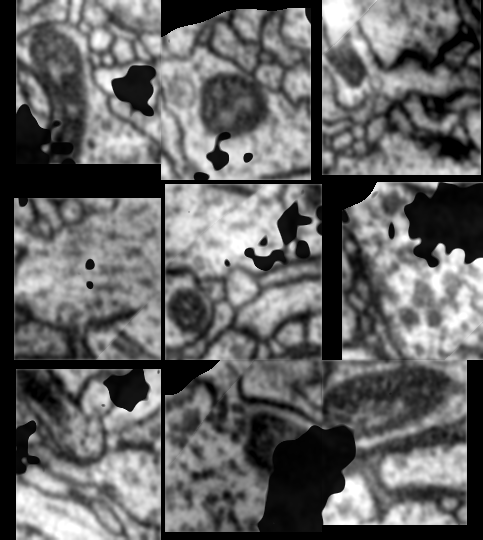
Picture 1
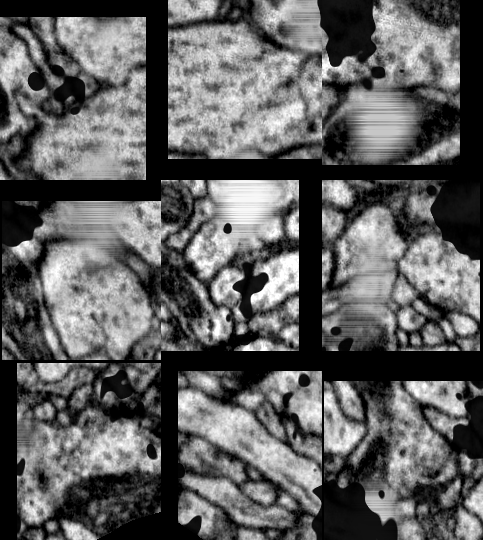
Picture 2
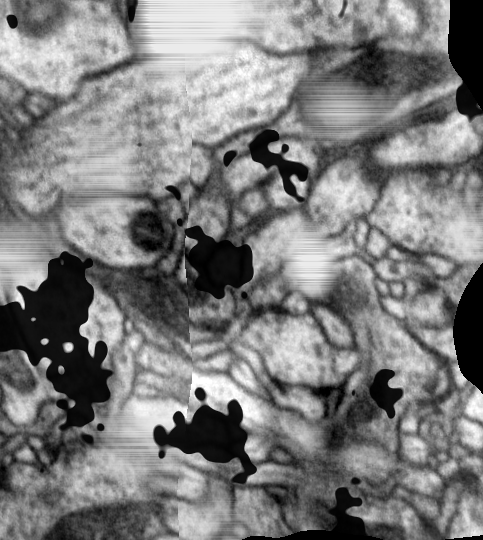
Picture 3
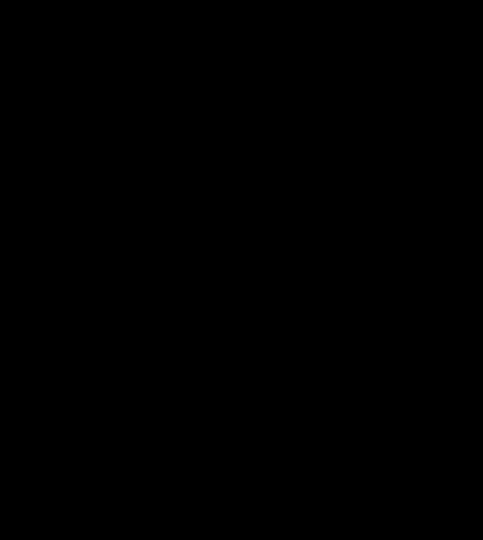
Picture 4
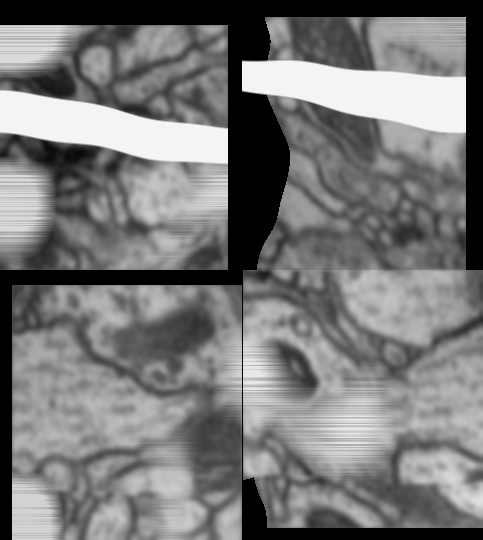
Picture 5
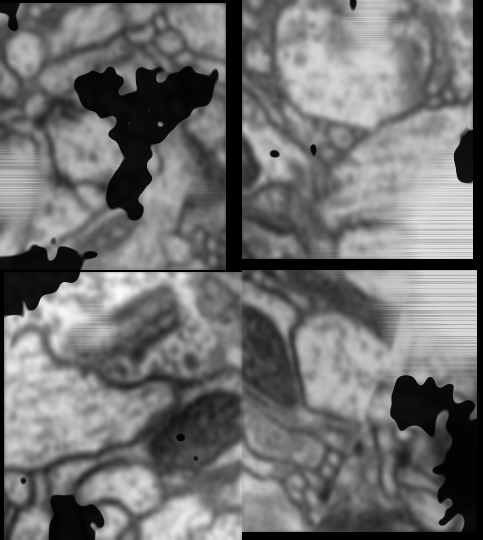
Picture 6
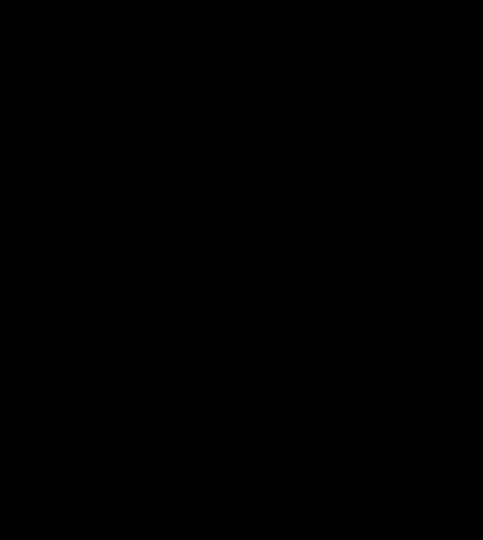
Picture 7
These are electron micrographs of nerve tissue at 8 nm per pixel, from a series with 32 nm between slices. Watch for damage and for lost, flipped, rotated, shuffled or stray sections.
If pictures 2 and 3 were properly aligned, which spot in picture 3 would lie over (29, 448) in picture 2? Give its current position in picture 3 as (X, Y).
(14, 491)

